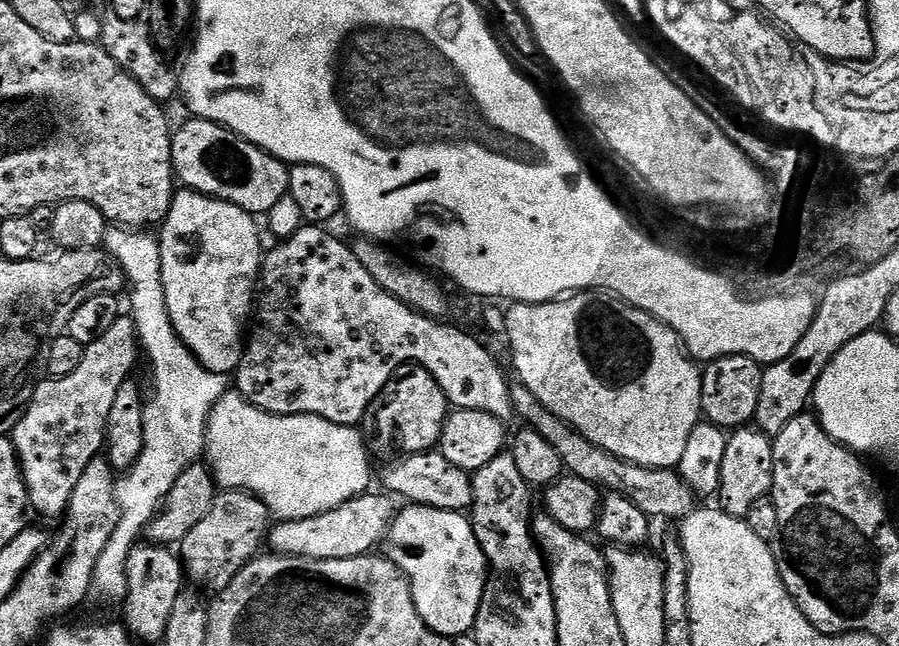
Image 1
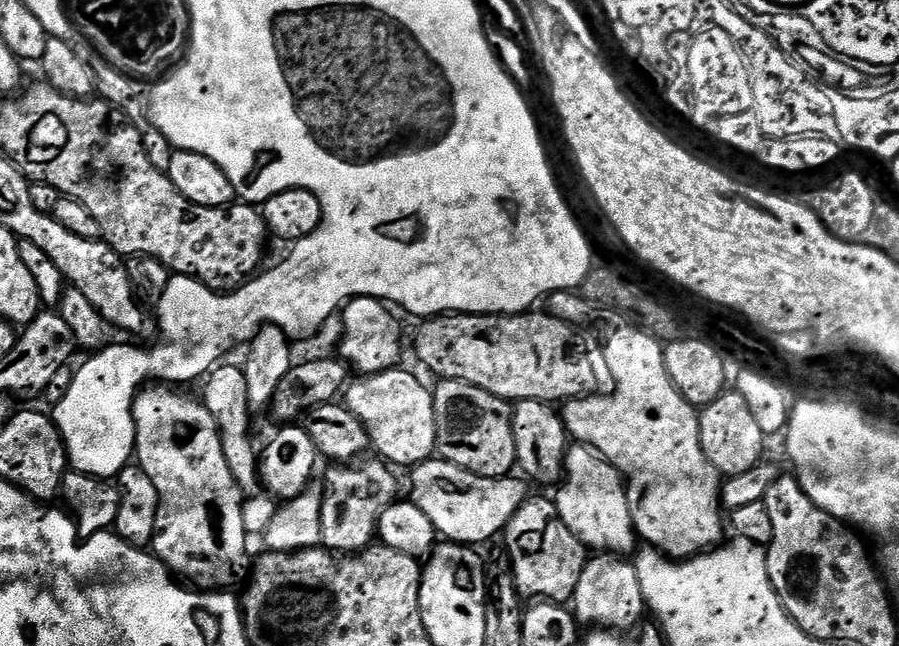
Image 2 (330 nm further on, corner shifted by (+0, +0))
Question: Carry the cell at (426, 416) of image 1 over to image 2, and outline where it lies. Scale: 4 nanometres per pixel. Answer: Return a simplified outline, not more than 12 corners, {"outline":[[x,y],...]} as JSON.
{"outline":[[372,296],[342,309],[339,355],[361,377],[401,363],[404,332]]}

